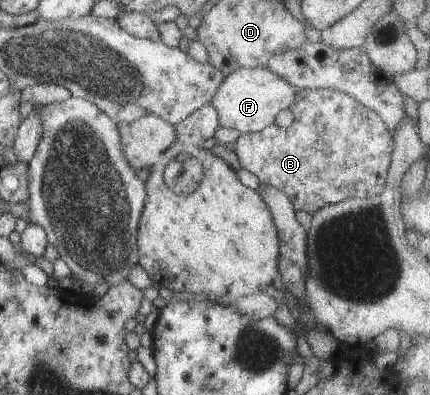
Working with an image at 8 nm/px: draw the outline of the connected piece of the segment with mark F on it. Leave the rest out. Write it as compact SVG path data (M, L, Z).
M266 67L239 68L223 76L209 104L217 112L219 126L237 130L240 134L259 132L261 128L274 123L279 111L289 108L296 92L294 86L269 72Z

